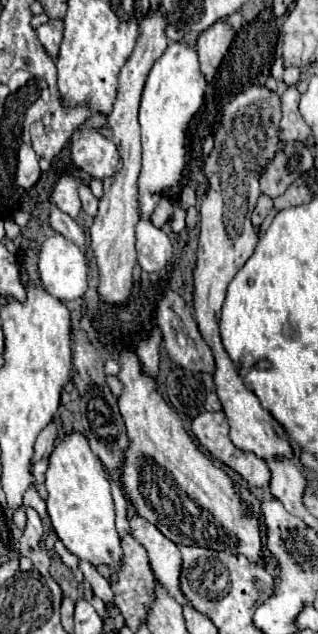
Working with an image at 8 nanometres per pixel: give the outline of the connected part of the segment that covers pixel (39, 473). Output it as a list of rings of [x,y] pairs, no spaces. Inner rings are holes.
[[[42,459],[42,461],[32,465],[32,475],[36,479],[36,489],[38,489],[42,499],[46,499],[46,495],[48,495],[46,489],[44,489],[44,473],[46,473],[46,469],[48,469],[48,459]]]

